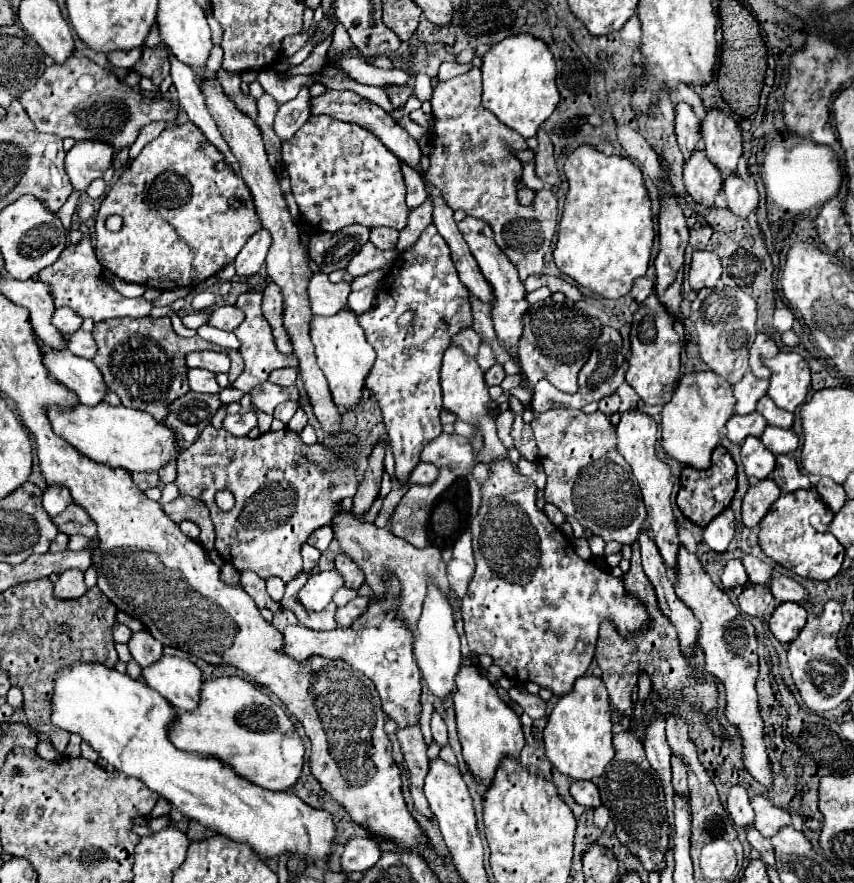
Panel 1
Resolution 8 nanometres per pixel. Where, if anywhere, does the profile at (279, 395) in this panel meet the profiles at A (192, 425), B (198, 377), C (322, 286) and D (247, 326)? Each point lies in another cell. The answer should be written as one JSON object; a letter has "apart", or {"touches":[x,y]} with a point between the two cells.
{"A":"apart","B":"apart","C":"apart","D":{"touches":[257,385]}}

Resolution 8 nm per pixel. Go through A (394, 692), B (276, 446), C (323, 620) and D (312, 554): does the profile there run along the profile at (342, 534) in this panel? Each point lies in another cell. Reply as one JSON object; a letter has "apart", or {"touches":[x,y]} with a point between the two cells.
{"A":{"touches":[395,599]},"B":{"touches":[332,513]},"C":"apart","D":"apart"}

